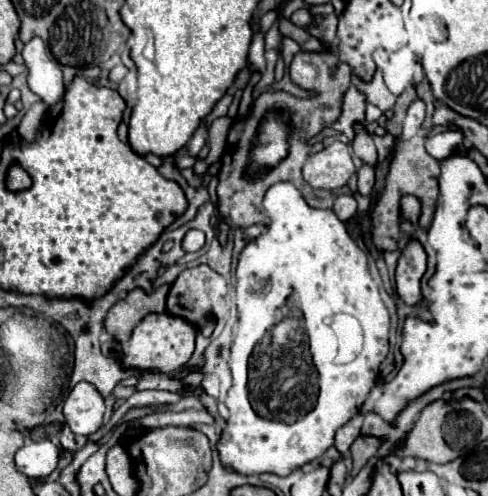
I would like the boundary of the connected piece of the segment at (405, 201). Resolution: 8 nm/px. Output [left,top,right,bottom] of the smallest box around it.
[400,195,420,225]

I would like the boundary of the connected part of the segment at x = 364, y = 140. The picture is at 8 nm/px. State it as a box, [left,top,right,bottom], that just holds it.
[352,123,376,165]

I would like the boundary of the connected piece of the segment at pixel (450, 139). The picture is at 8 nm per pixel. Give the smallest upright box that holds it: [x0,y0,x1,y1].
[426,131,464,159]

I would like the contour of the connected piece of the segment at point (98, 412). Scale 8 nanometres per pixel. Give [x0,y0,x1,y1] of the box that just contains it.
[64,381,106,435]

